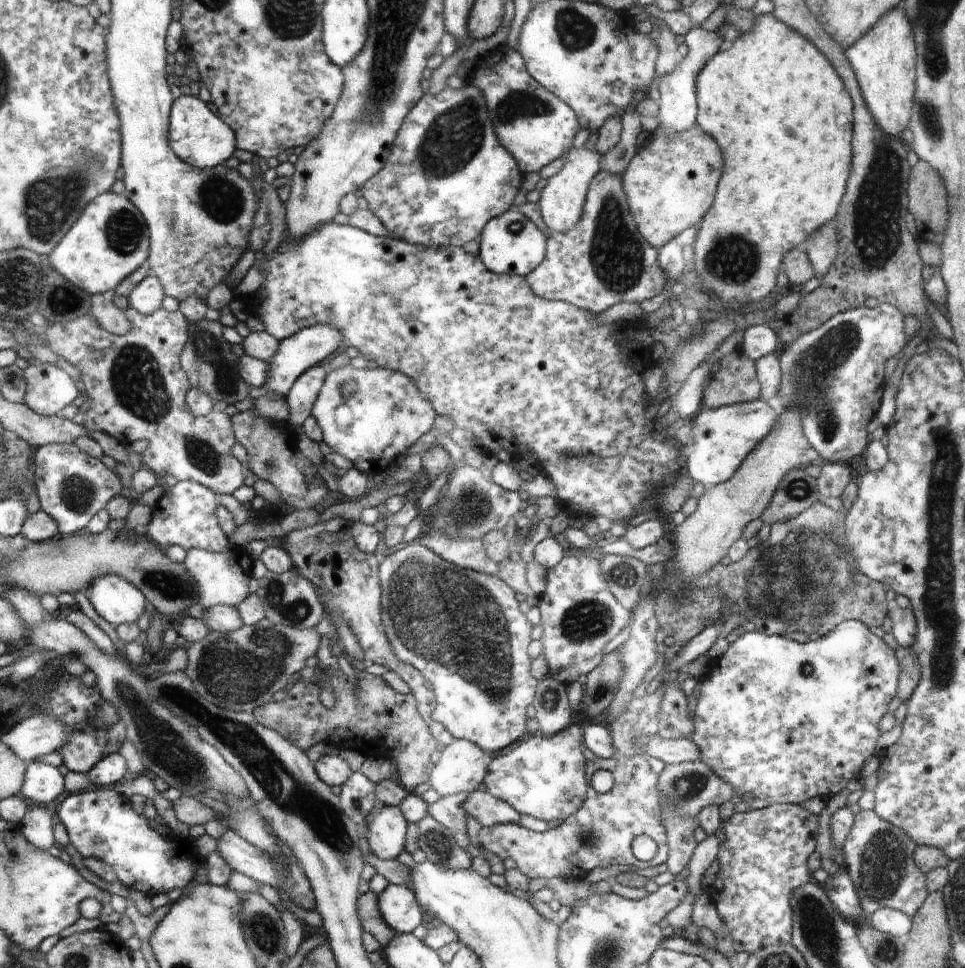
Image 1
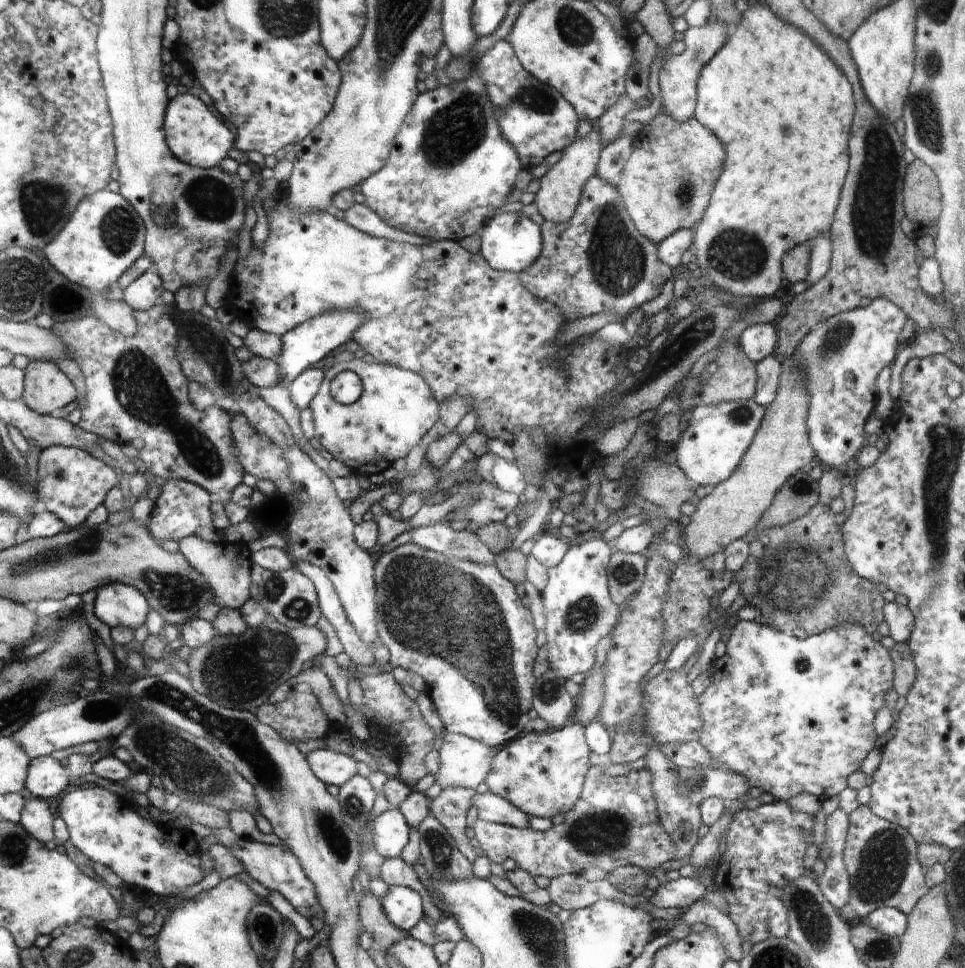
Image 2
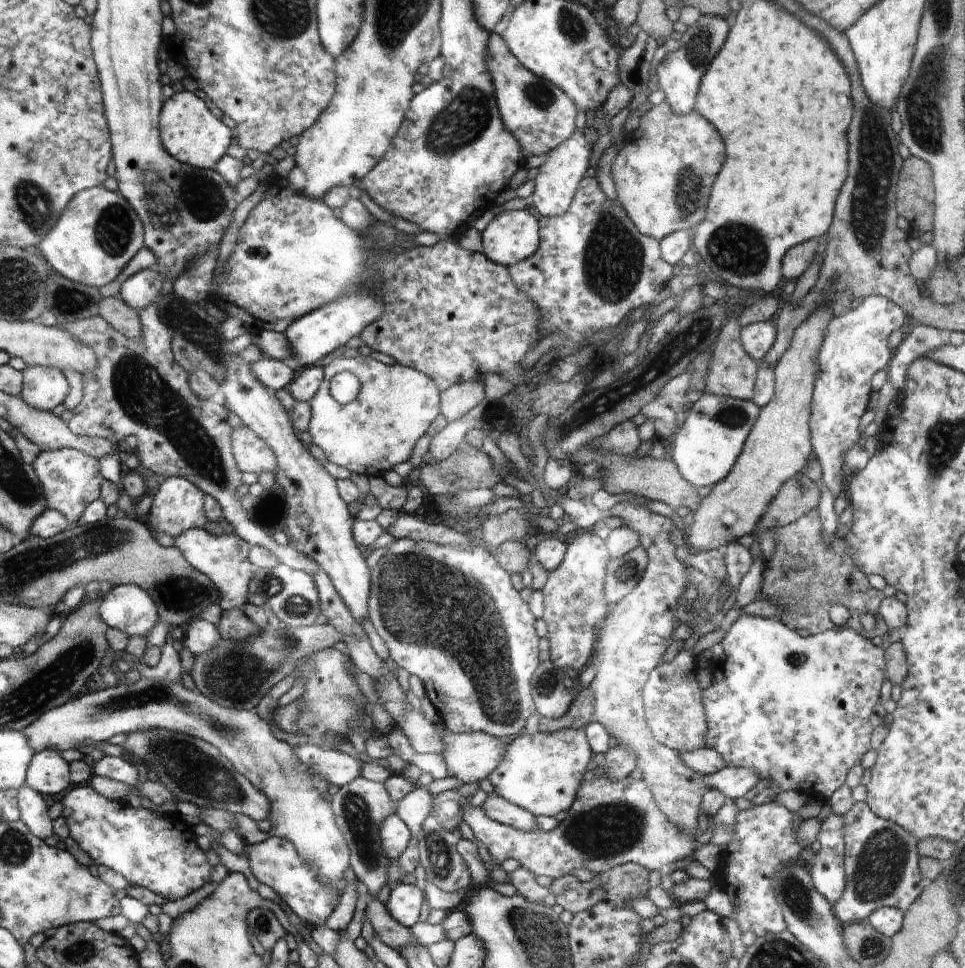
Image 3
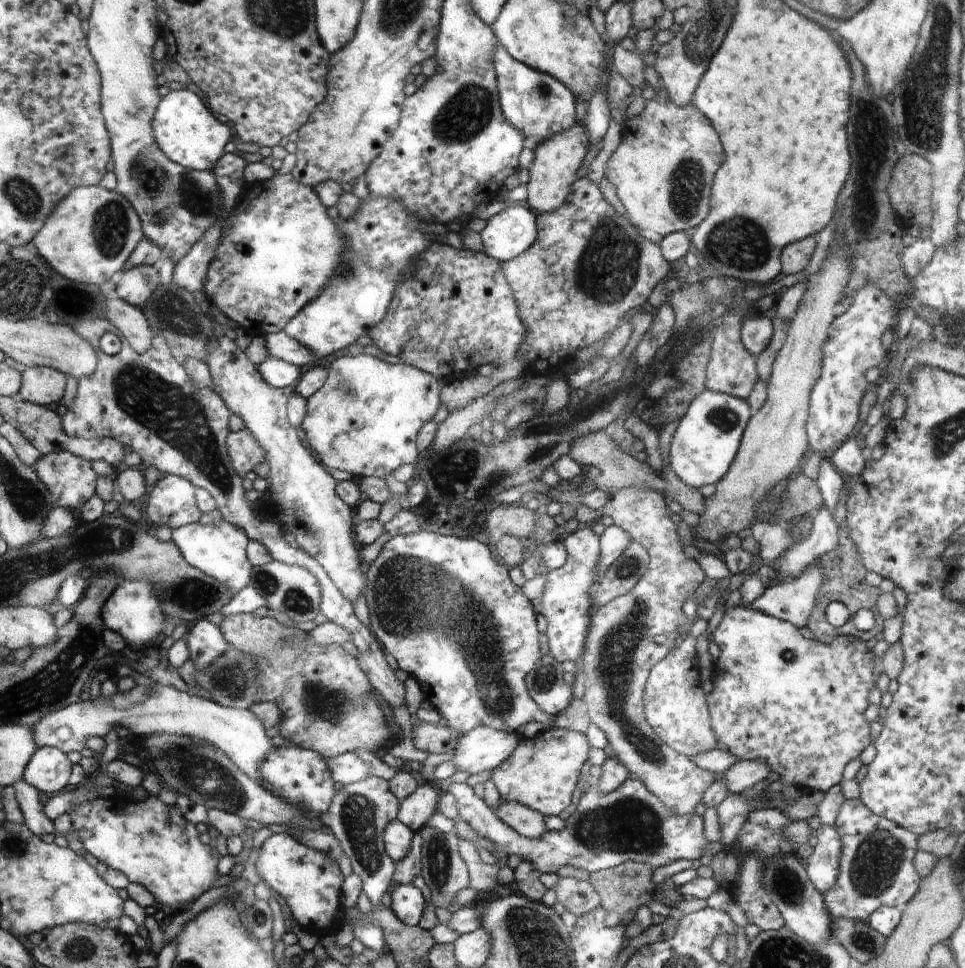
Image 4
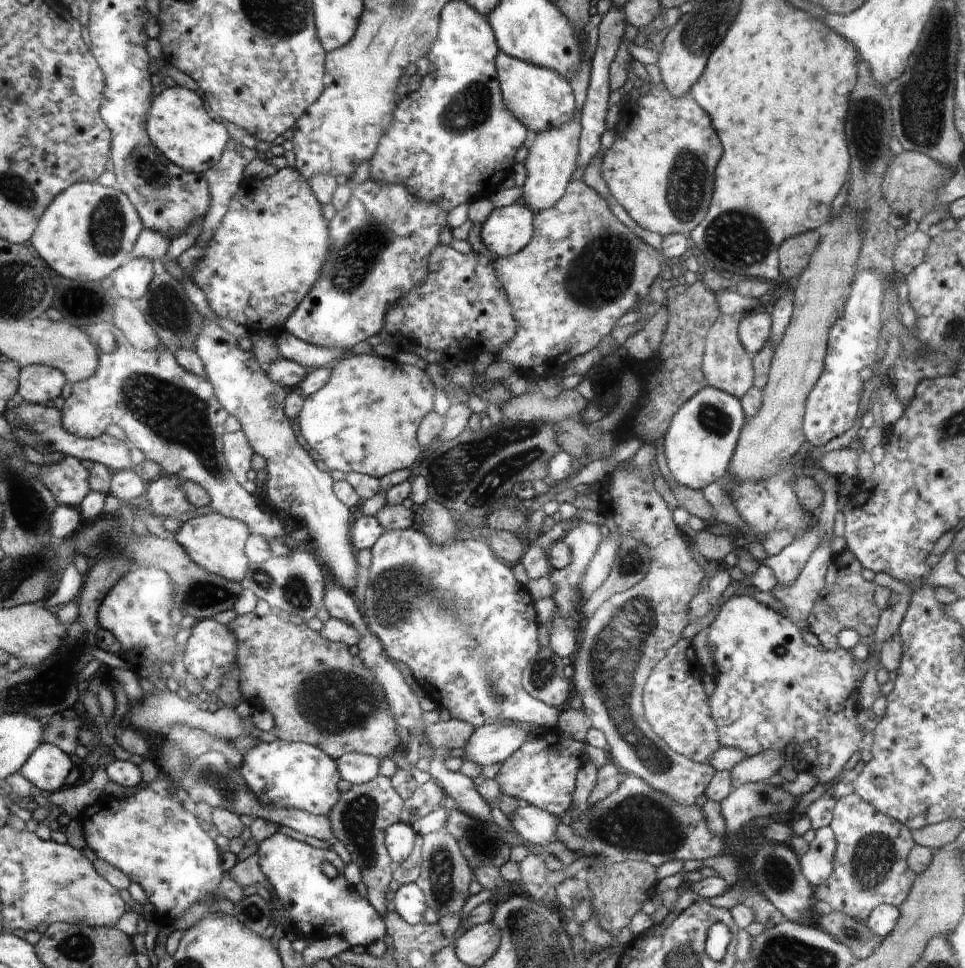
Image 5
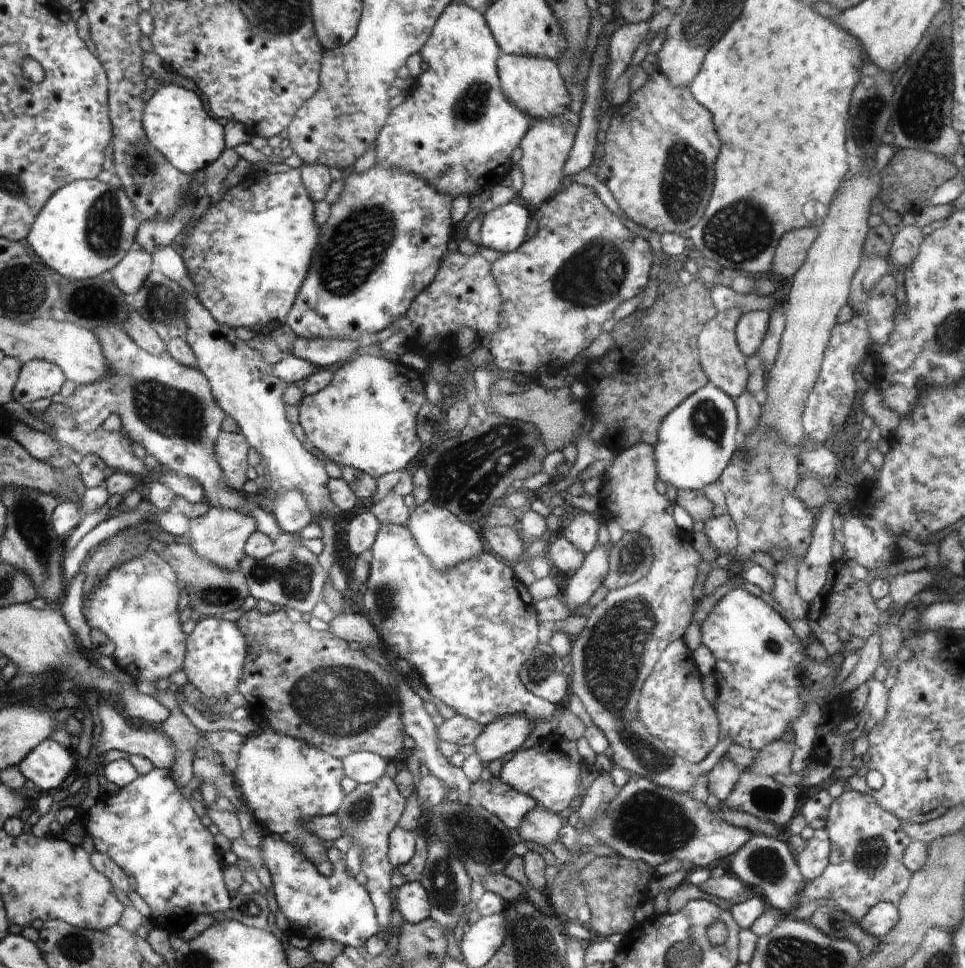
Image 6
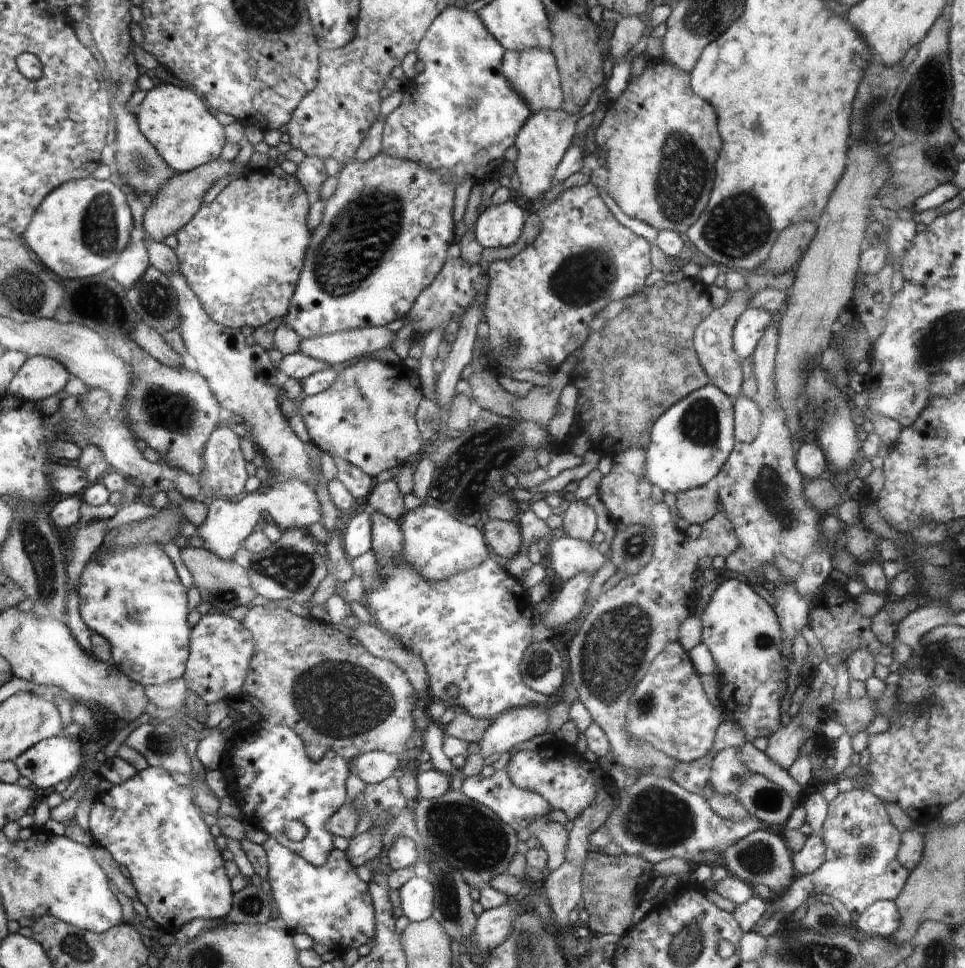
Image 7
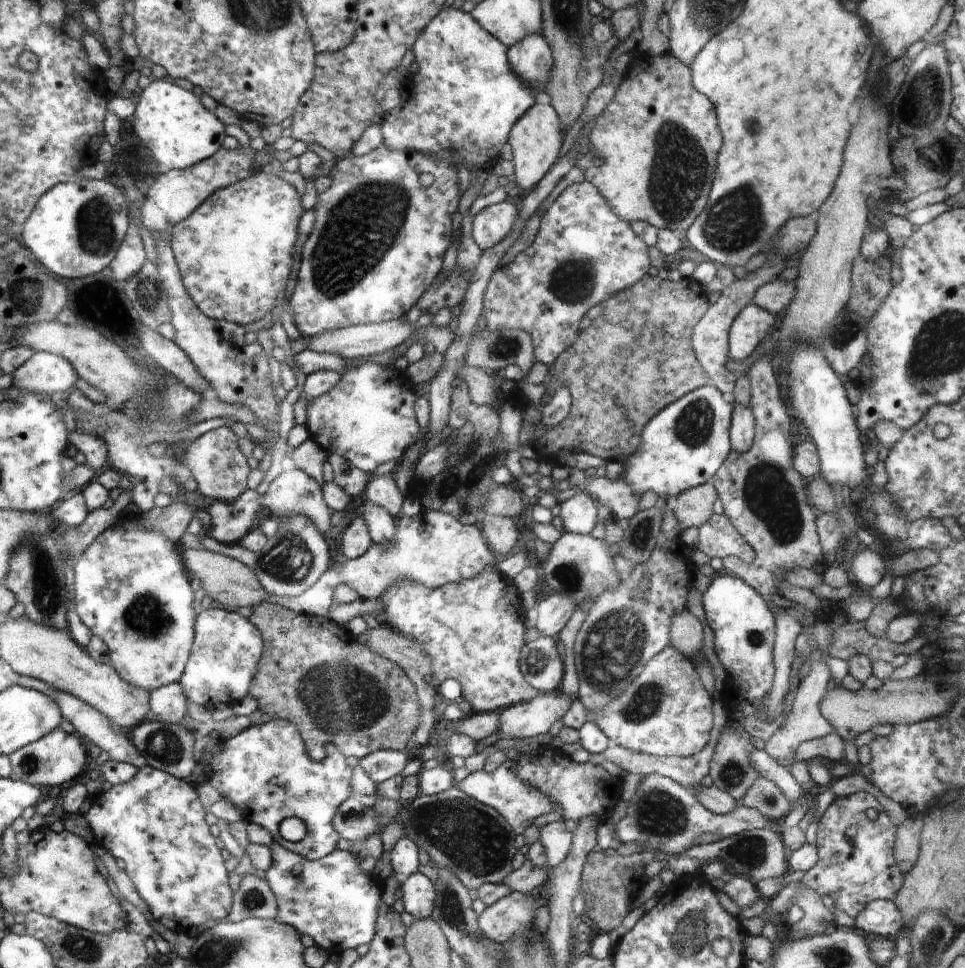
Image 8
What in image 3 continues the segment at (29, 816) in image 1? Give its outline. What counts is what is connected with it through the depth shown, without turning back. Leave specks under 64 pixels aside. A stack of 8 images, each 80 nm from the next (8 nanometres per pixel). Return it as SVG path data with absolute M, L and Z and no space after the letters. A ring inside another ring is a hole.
M25 785L18 790L20 821L40 840L54 836L53 821L42 794Z

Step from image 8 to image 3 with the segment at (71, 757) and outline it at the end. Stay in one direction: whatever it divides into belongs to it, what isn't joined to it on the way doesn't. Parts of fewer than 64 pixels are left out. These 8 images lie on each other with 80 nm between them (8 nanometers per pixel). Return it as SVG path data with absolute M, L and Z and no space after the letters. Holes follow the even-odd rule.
M42 750L34 753L26 785L40 794L56 796L70 786L70 776L71 770L58 752Z

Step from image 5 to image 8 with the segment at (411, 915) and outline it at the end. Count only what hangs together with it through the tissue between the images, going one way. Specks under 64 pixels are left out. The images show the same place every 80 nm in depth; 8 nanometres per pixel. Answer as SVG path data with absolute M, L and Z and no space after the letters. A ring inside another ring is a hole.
M420 872L404 879L401 886L404 895L402 902L406 912L415 919L430 917L436 896L434 883Z

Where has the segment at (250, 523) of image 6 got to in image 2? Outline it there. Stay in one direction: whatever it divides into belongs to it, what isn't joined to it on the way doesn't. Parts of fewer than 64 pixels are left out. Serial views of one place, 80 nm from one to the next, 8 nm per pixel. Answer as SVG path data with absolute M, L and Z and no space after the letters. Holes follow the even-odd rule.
M186 536L178 542L179 552L192 564L192 568L204 576L208 590L212 592L212 603L221 608L238 609L242 607L250 596L252 574L252 551L248 542L204 542L198 536Z

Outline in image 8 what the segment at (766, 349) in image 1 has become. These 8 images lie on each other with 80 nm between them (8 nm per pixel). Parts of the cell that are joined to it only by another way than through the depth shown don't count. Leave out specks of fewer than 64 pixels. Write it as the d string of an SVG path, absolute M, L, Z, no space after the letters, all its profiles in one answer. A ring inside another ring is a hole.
M746 305L734 319L729 330L729 357L734 360L748 358L756 346L774 337L775 315L756 306Z

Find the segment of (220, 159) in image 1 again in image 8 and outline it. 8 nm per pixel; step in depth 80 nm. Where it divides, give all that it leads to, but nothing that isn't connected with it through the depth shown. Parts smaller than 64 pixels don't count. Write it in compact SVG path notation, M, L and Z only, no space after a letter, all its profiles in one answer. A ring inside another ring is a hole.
M152 78L151 83L139 94L134 114L129 118L132 133L140 138L140 146L149 158L154 159L163 170L190 168L210 158L222 149L226 138L224 124L208 112L200 100L178 88L172 82Z

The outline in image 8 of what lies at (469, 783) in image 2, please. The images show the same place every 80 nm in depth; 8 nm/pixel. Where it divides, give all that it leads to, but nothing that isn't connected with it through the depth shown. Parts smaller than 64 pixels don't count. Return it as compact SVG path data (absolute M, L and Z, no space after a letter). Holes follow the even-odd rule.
M558 690L538 693L528 702L505 708L497 732L499 739L532 738L547 733L556 720L564 716L572 703Z

